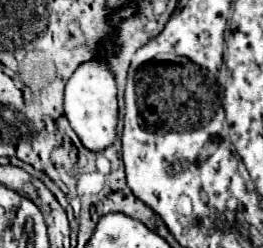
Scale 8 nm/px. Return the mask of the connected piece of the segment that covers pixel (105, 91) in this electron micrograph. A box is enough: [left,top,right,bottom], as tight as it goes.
[65,41,117,151]

